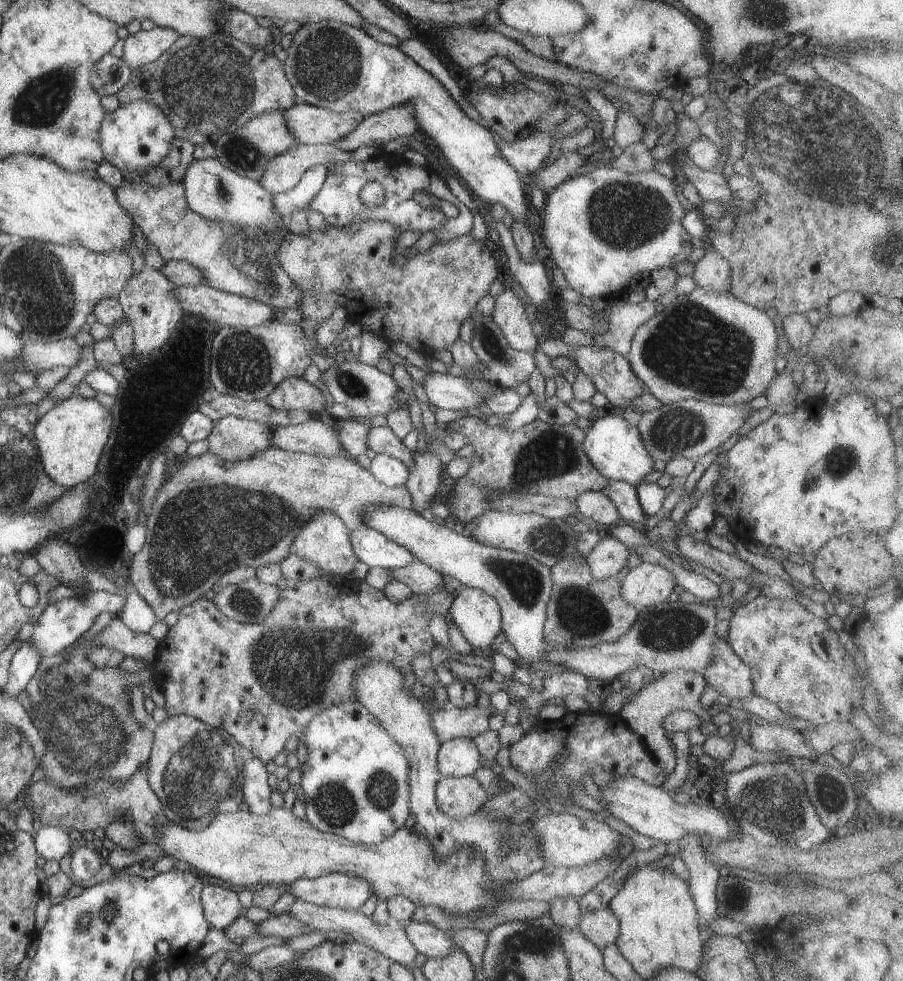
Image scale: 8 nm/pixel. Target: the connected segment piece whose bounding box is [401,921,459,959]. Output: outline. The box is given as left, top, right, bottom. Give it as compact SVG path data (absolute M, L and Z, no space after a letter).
M408 921L401 928L407 935L406 939L414 946L415 952L423 954L427 959L444 957L459 950L445 931L435 928L432 924Z

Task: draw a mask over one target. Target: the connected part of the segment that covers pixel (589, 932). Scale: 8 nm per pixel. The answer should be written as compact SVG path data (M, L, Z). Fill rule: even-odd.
M607 906L600 909L595 909L591 913L585 913L582 917L580 914L580 922L577 928L579 928L588 941L591 941L593 945L597 946L597 948L601 948L614 942L616 936L618 935L619 925L617 917Z

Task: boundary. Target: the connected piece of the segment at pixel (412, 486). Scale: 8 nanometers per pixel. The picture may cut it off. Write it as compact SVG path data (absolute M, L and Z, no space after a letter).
M431 449L412 452L412 465L404 484L411 495L412 511L419 513L428 508L428 502L435 496L437 484L443 477L443 462Z

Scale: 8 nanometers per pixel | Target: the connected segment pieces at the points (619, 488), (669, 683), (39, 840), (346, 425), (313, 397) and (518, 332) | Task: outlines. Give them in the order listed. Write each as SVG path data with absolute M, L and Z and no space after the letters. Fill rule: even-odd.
M610 480L600 491L615 505L622 523L642 529L645 516L640 507L639 494L633 486Z
M671 669L655 676L641 690L633 693L618 712L618 715L630 726L630 730L643 739L665 776L672 772L675 766L675 751L669 735L662 727L662 721L672 710L689 709L692 713L703 715L704 709L699 703L699 695L703 692L705 684L706 680L702 673Z
M55 825L42 826L35 834L34 845L38 856L44 860L59 860L69 850L69 836Z
M336 419L331 422L338 430L338 439L347 458L355 459L359 454L365 454L368 448L366 445L367 431L370 428L366 422L355 419Z
M289 377L282 380L265 400L275 410L301 410L314 417L324 416L323 394L303 377Z
M504 277L504 281L504 289L494 297L491 320L501 329L513 350L532 353L538 347L539 339L533 334L525 308L510 287L508 278Z

